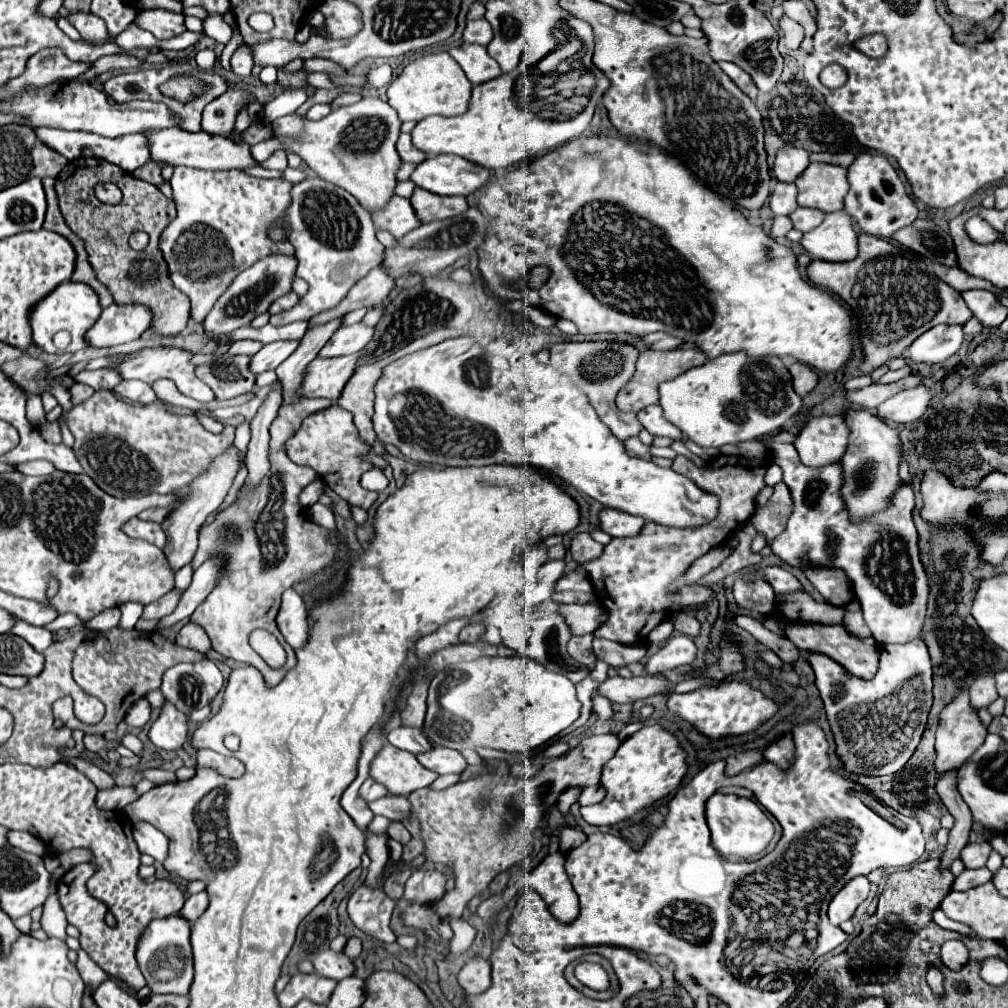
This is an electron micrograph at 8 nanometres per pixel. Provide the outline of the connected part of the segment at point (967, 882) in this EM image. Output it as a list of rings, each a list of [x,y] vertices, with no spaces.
[[[978,868],[978,870],[964,870],[956,880],[954,880],[954,886],[952,890],[970,890],[970,888],[976,888],[984,882],[990,882],[992,880],[992,872],[988,868]]]

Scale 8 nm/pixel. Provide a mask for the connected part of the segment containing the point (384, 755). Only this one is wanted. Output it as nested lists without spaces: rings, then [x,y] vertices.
[[[386,744],[370,764],[370,776],[388,786],[390,794],[408,796],[418,788],[430,786],[438,774],[424,768],[414,754]]]

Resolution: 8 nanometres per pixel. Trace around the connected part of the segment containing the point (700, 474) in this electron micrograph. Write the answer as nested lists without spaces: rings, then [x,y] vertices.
[[[676,456],[672,464],[674,472],[684,474],[698,488],[704,488],[704,492],[716,494],[720,498],[718,516],[712,522],[696,528],[674,528],[646,522],[638,536],[612,538],[612,542],[604,546],[604,554],[600,558],[592,560],[590,564],[584,564],[594,584],[596,598],[608,610],[608,620],[594,632],[594,636],[620,644],[644,642],[656,626],[670,618],[670,614],[716,598],[716,592],[710,586],[688,584],[670,590],[670,584],[676,582],[700,556],[728,540],[736,532],[738,524],[746,524],[750,520],[756,510],[756,494],[766,486],[766,468],[768,460],[764,458],[754,458],[746,466],[696,466],[688,458]]]

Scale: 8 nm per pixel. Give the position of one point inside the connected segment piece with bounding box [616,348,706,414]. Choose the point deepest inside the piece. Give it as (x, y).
(652, 367)

